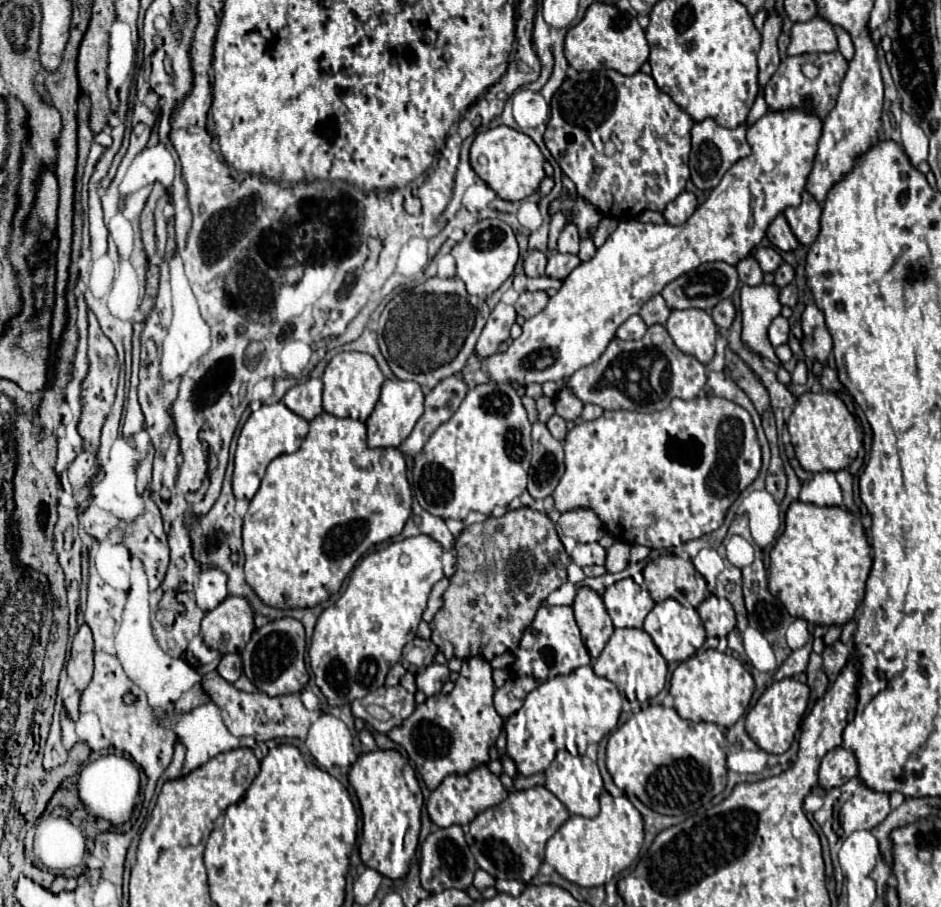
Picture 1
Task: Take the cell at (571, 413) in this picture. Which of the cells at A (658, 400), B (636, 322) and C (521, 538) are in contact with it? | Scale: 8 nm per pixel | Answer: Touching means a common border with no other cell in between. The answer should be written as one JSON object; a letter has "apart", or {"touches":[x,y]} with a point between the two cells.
{"A":{"touches":[572,394]},"B":"apart","C":"apart"}

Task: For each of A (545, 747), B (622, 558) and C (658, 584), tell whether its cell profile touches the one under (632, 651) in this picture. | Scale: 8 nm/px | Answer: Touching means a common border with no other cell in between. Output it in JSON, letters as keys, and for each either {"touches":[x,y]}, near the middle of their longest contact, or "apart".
{"A":{"touches":[606,679]},"B":"apart","C":"apart"}

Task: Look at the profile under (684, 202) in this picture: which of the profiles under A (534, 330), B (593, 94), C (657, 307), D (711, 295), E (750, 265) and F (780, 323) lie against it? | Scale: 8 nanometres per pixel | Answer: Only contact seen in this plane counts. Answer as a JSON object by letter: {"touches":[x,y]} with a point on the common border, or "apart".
{"A":{"touches":[685,221]},"B":{"touches":[673,199]},"C":"apart","D":"apart","E":"apart","F":"apart"}

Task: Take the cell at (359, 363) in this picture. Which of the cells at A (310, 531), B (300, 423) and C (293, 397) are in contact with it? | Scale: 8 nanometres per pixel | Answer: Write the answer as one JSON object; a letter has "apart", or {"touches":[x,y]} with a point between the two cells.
{"A":{"touches":[344,417]},"B":"apart","C":{"touches":[321,394]}}

